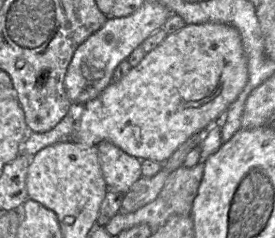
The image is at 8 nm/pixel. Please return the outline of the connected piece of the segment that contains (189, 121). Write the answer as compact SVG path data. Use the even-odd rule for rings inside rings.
M207 22L186 24L167 37L119 82L111 82L96 98L82 105L72 142L97 146L107 140L138 159L164 163L189 137L204 133L237 99L248 81L248 59L238 30Z

